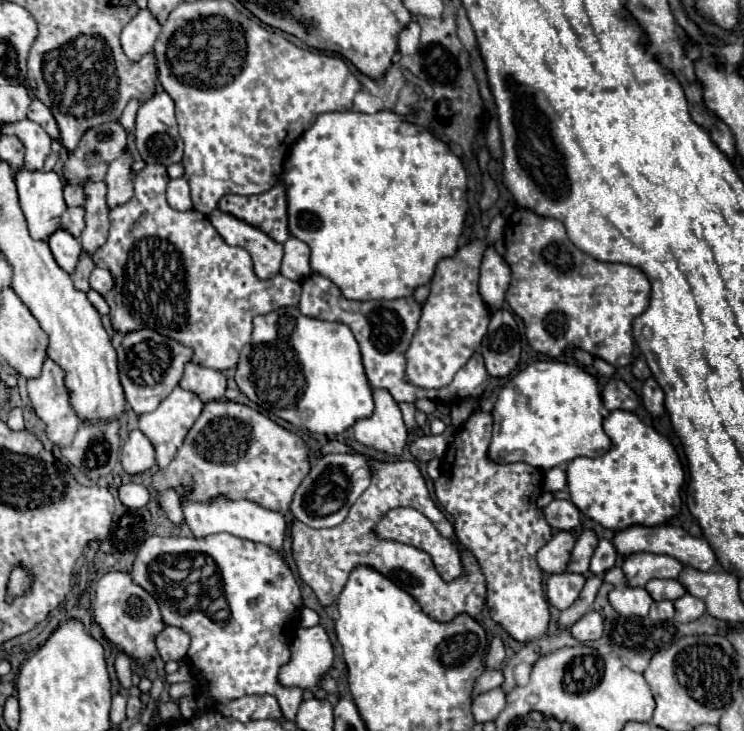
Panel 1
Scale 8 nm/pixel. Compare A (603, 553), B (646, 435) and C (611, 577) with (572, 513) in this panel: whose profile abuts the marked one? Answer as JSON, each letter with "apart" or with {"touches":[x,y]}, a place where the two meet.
{"A":"apart","B":{"touches":[577,507]},"C":"apart"}

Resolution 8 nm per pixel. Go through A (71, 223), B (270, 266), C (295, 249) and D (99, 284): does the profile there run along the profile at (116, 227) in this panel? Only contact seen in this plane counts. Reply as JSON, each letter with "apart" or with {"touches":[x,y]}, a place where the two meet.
{"A":"apart","B":{"touches":[242,248]},"C":{"touches":[289,278]},"D":{"touches":[110,274]}}

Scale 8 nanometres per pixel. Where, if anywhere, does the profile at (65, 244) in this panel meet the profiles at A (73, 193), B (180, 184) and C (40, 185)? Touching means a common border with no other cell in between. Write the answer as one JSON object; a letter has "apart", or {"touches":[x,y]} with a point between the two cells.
{"A":"apart","B":"apart","C":{"touches":[53,233]}}

